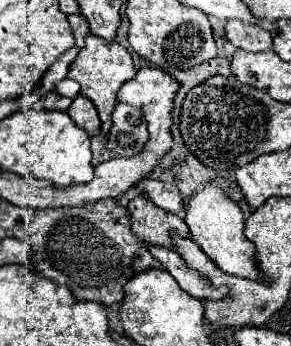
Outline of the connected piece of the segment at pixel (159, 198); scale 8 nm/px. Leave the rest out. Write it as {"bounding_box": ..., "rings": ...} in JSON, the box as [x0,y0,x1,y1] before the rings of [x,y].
{"bounding_box":[138,178,184,212],"rings":[[[146,178],[144,182],[138,184],[138,188],[142,190],[144,196],[148,196],[156,206],[168,210],[168,212],[182,212],[184,210],[184,202],[182,196],[178,192],[176,186],[172,184],[164,184],[152,178]]]}

